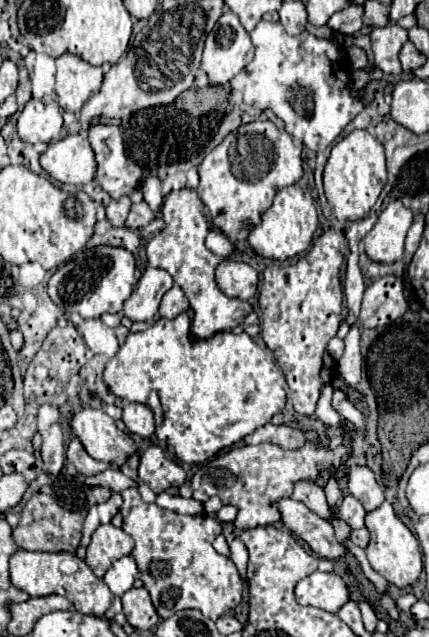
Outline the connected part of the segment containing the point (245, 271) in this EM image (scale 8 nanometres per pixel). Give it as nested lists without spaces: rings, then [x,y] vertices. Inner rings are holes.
[[[228,258],[216,268],[216,284],[228,298],[254,302],[258,288],[258,272],[240,260]]]

